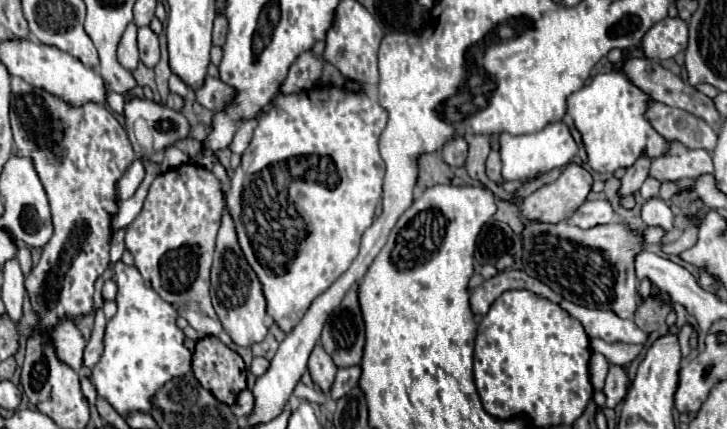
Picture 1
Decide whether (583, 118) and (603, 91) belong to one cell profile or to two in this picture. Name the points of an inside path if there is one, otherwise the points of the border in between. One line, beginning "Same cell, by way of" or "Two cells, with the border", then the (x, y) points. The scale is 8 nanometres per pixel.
Same cell, by way of (590, 104)

